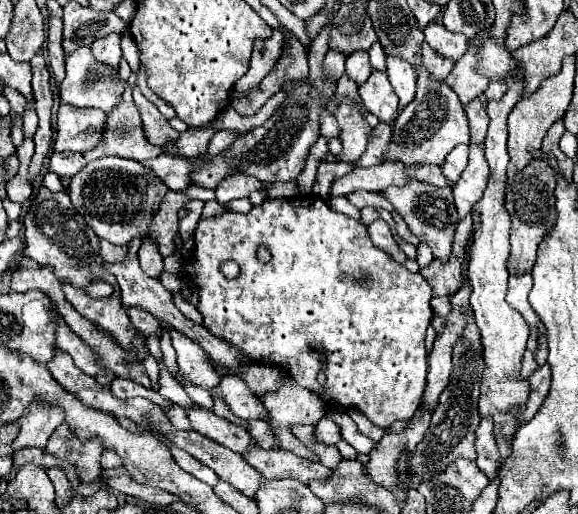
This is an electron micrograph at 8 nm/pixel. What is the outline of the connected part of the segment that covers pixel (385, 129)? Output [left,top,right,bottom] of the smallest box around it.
[356,124,392,166]

